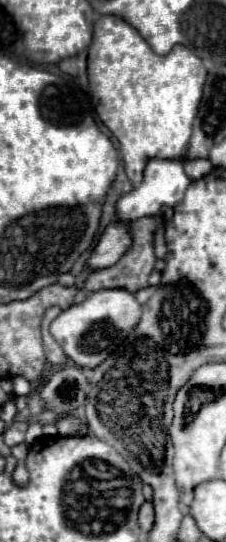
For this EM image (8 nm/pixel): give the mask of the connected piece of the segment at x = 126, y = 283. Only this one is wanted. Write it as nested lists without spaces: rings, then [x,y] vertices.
[[[143,217],[131,223],[131,247],[129,251],[109,269],[101,269],[101,271],[93,271],[87,281],[85,281],[85,289],[91,291],[99,291],[99,289],[127,289],[131,293],[149,287],[147,277],[153,271],[155,265],[155,253],[153,253],[153,231],[159,225],[161,217]]]

